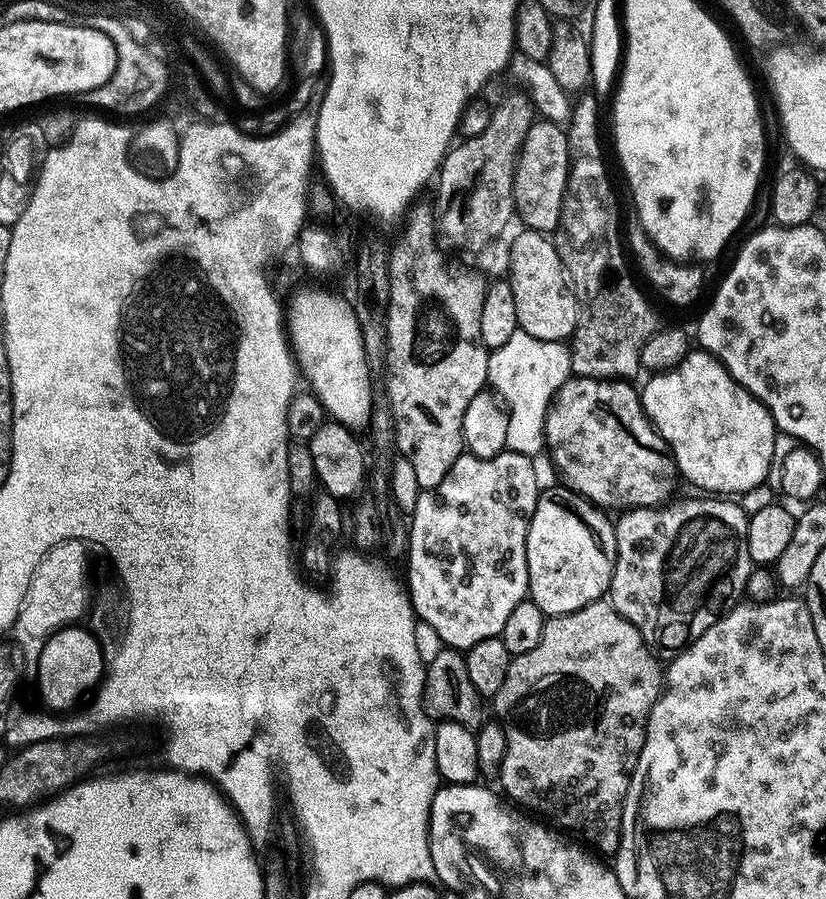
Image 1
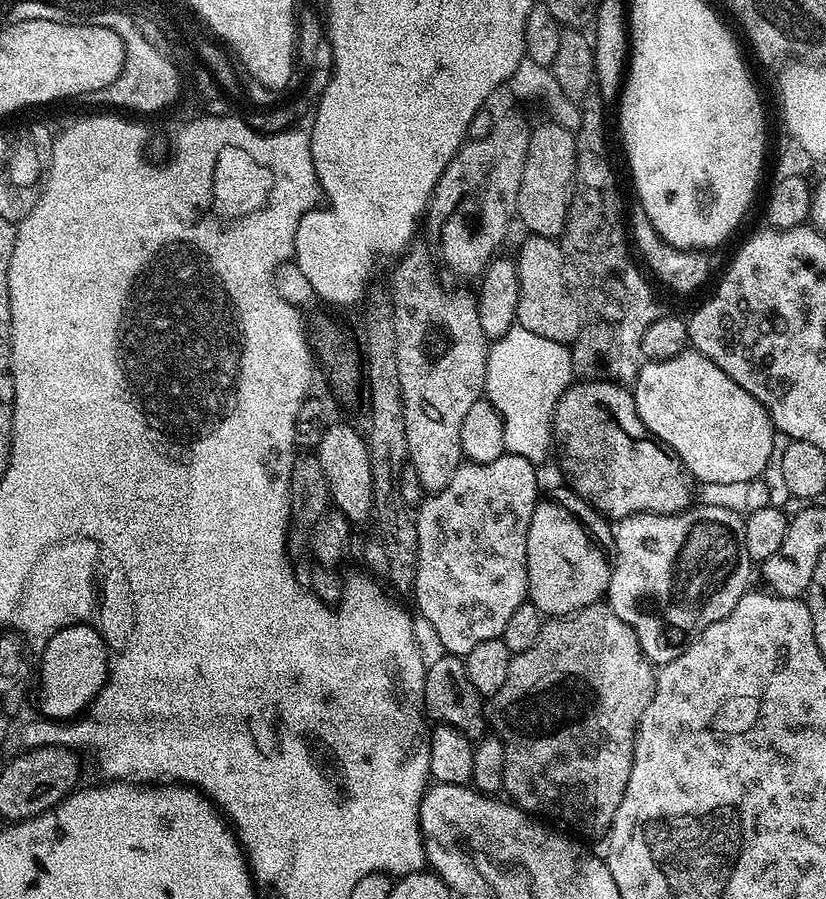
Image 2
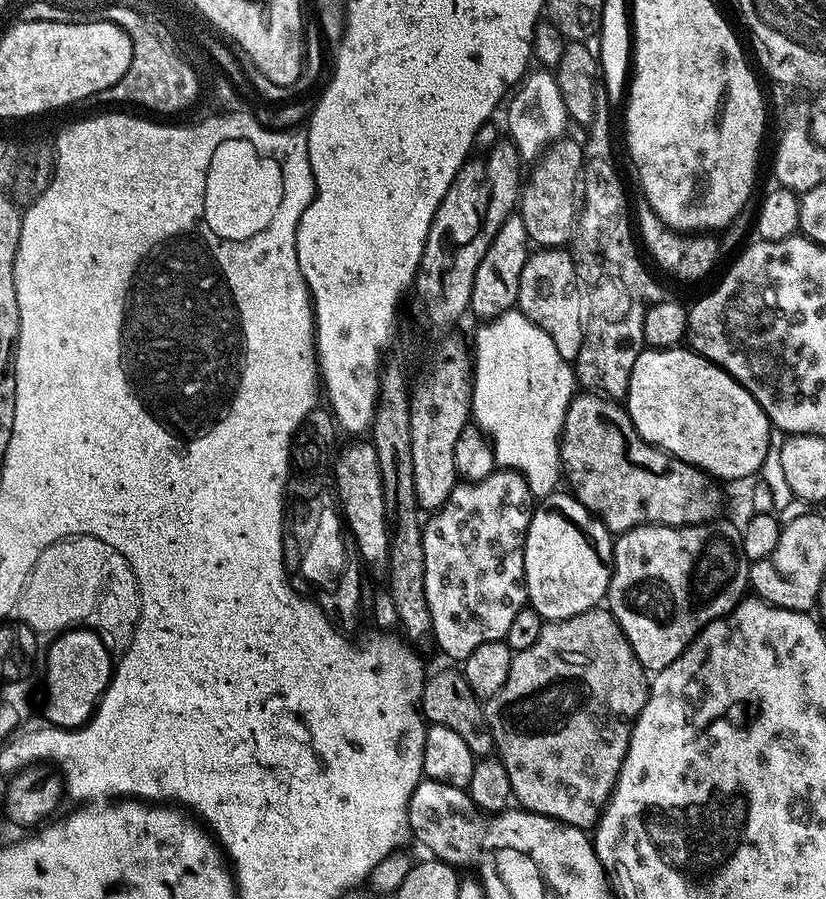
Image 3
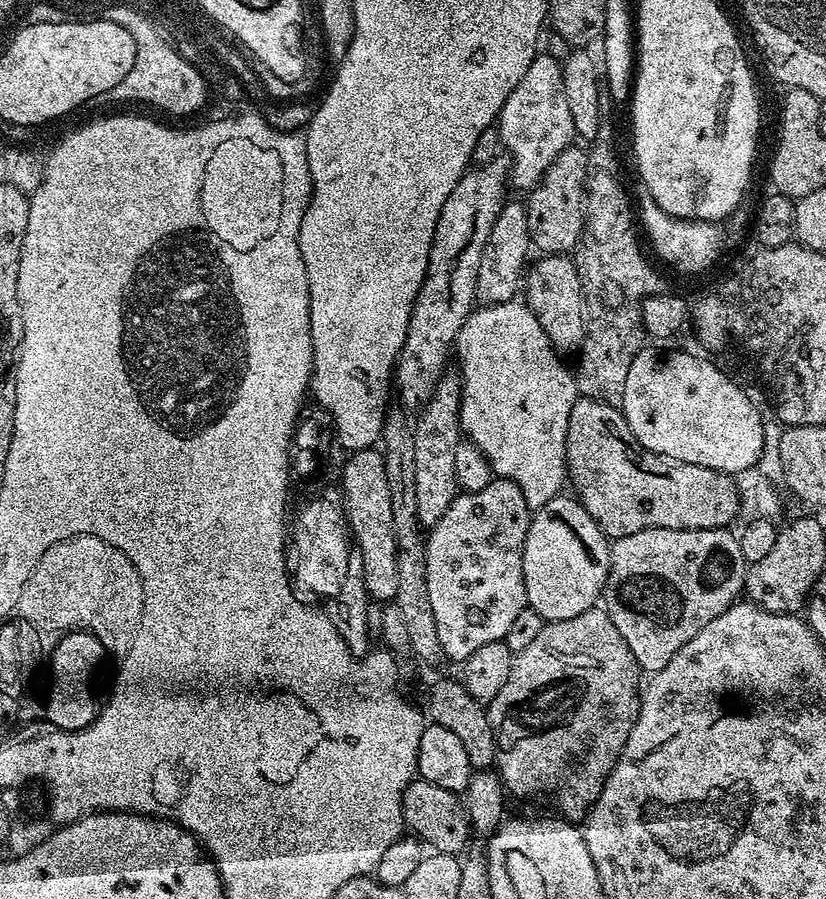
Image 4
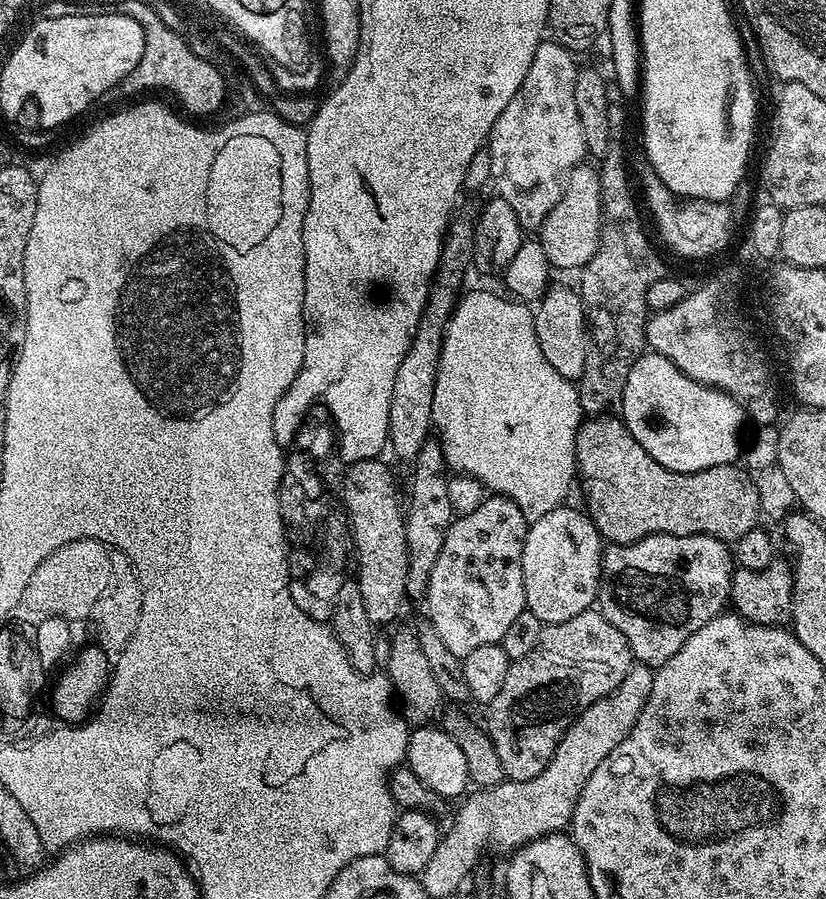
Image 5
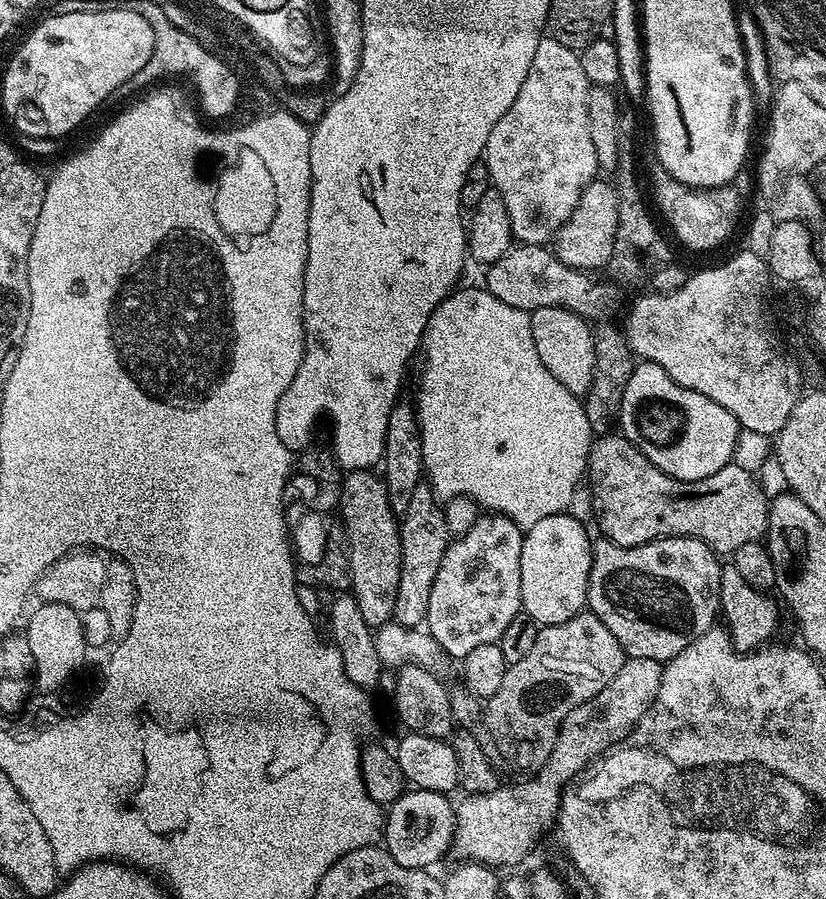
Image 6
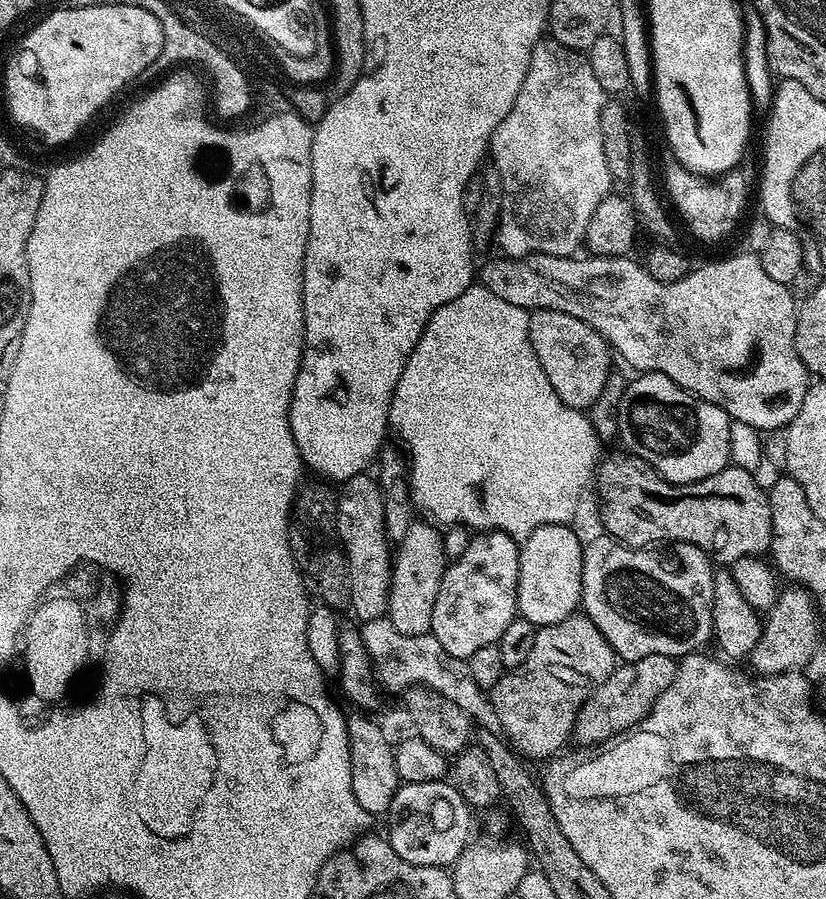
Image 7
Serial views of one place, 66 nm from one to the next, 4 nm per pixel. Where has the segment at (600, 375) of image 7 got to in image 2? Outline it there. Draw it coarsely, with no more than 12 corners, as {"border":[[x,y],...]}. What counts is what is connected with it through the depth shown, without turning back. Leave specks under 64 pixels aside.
{"border":[[527,237],[514,256],[516,324],[571,345],[584,321],[559,243]]}

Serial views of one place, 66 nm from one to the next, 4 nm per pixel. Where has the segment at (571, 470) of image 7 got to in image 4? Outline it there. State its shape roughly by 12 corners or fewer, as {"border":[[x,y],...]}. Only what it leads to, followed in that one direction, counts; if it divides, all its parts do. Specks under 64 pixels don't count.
{"border":[[527,303],[458,337],[460,427],[528,507],[566,484],[578,399]]}

